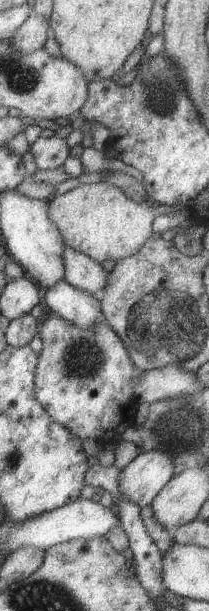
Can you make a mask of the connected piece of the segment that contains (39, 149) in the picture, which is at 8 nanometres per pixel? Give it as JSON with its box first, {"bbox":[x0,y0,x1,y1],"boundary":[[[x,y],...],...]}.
{"bbox":[31,135,71,170],"boundary":[[[54,135],[50,138],[38,137],[38,140],[31,146],[31,152],[34,154],[37,162],[37,168],[40,170],[54,170],[66,162],[70,156],[71,148],[67,140]]]}

